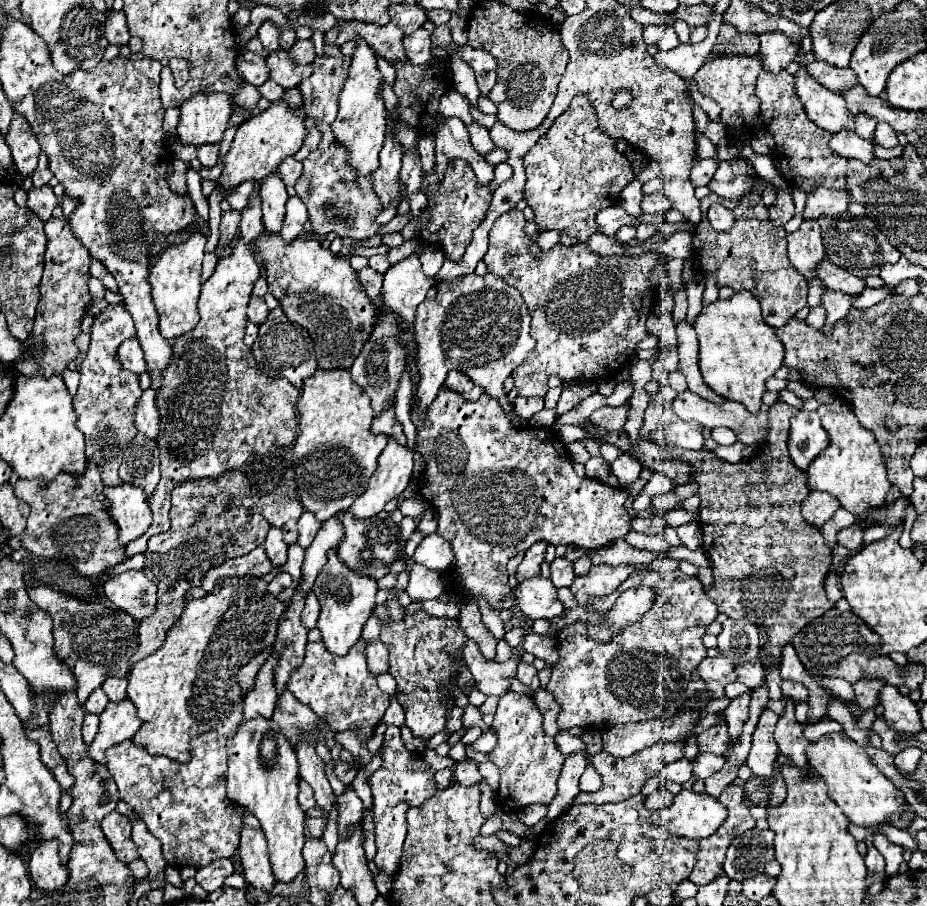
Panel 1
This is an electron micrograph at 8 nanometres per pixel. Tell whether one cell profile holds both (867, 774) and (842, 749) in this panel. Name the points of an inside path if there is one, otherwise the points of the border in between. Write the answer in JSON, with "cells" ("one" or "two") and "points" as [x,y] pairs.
{"cells":"one","points":[[856,761]]}

